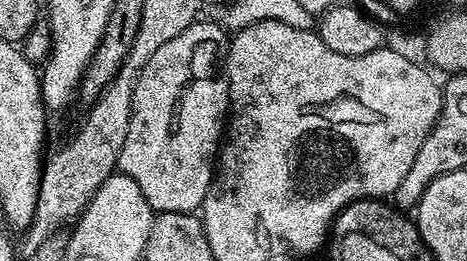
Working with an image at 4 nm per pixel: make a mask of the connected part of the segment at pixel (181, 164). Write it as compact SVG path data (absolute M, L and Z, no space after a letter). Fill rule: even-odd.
M196 22L192 26L188 26L188 30L184 30L184 34L176 34L176 38L170 39L169 42L164 42L164 46L160 46L160 50L156 50L156 54L152 54L152 58L148 58L148 62L142 67L142 72L138 76L138 81L134 83L132 114L128 122L128 138L124 138L124 150L120 150L117 171L123 176L132 178L132 182L136 182L136 186L140 186L140 190L144 193L144 198L148 198L148 206L156 214L159 212L197 213L208 194L208 186L214 181L216 157L220 141L224 135L224 121L227 119L230 107L230 95L228 94L228 82L226 81L224 67L226 49L228 47L228 32L227 29L222 27L221 23L202 23Z

